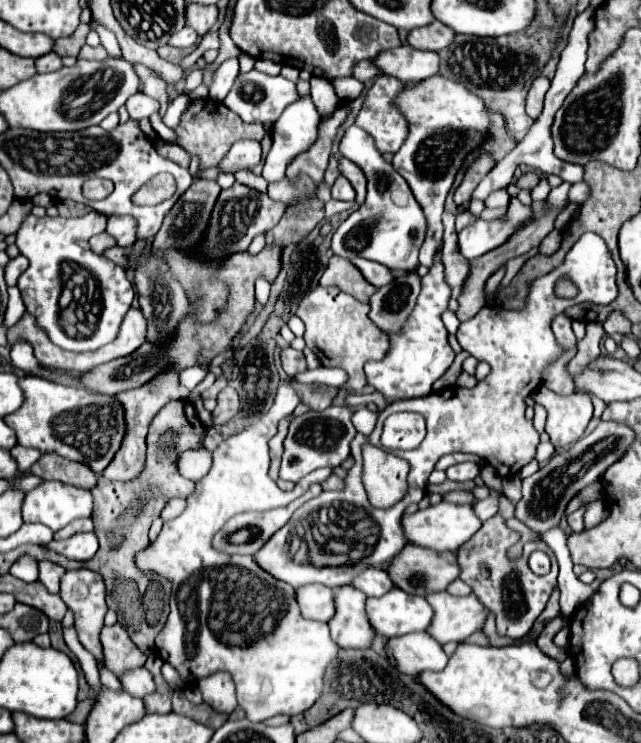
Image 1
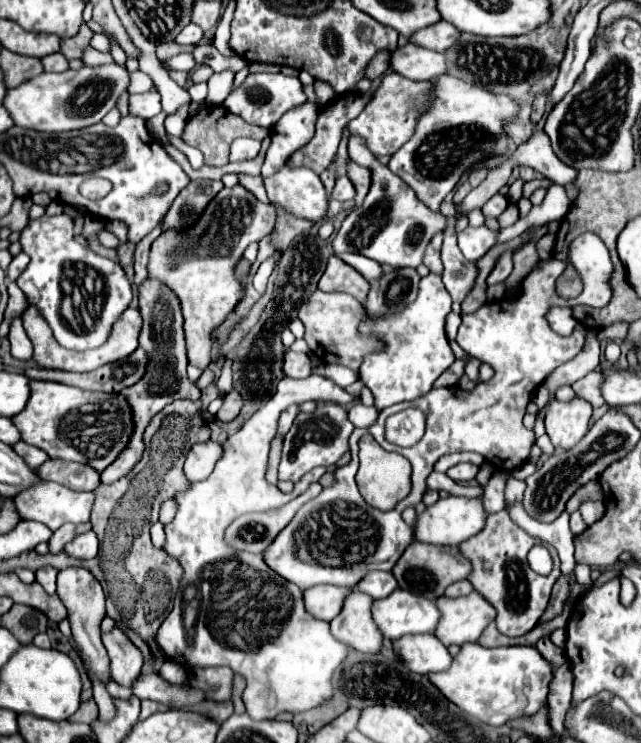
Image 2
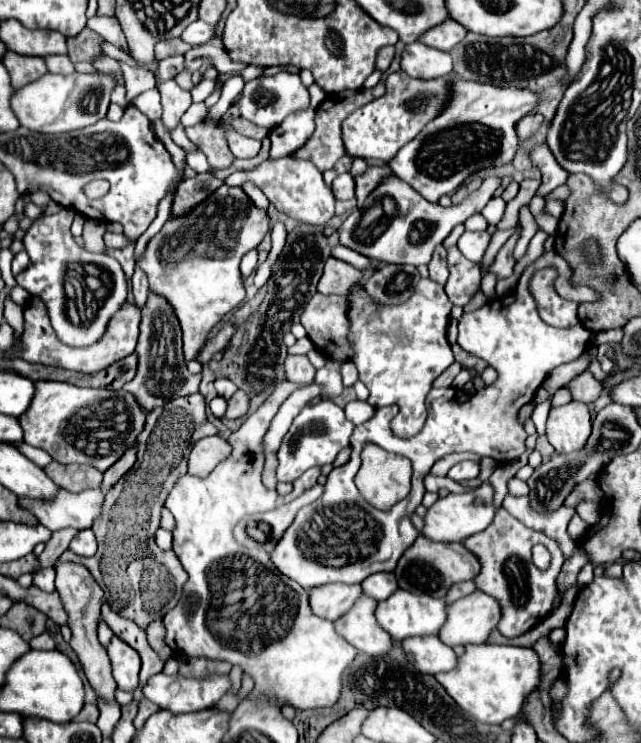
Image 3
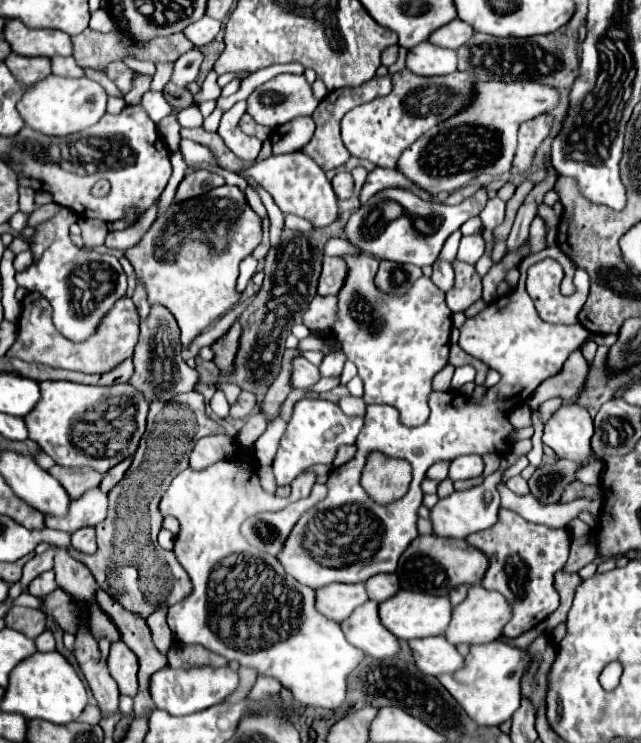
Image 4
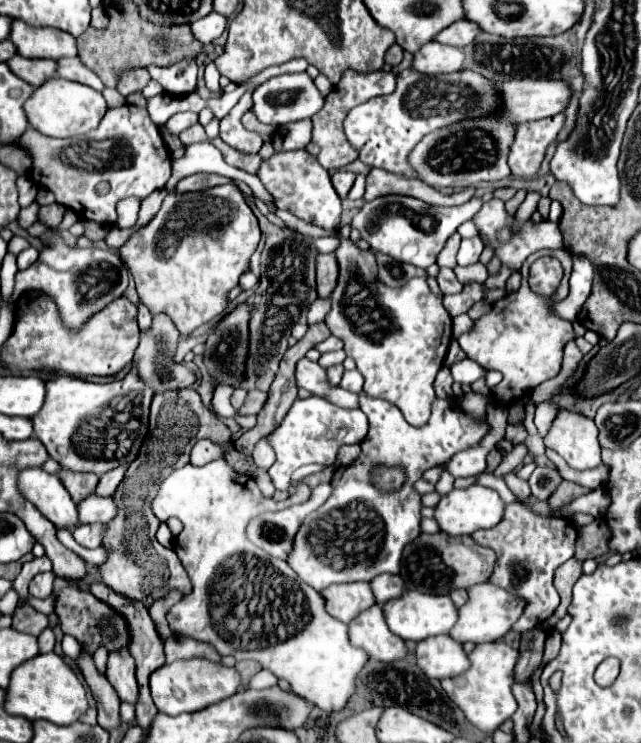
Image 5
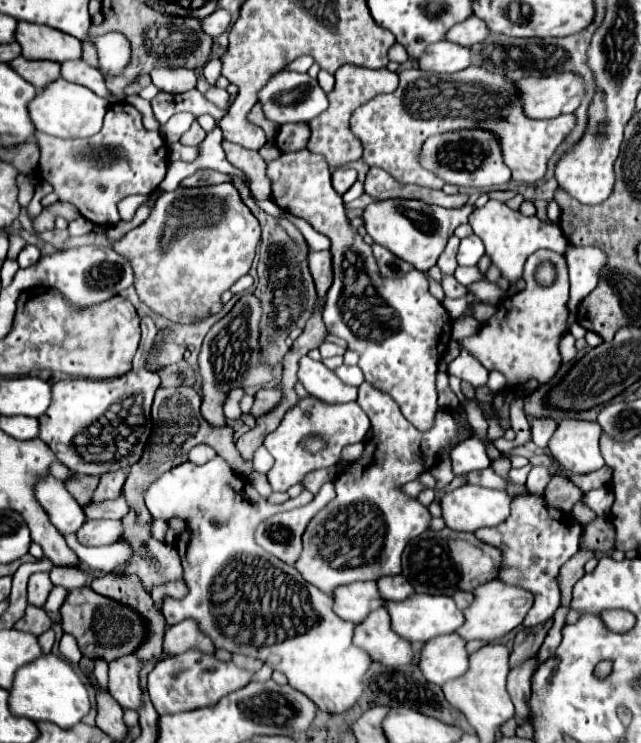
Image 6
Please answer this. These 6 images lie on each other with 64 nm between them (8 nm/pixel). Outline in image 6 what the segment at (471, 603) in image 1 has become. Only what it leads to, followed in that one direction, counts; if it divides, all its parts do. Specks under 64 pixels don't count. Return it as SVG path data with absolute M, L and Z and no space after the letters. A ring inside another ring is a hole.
M490 580L484 586L478 586L474 592L474 602L472 606L468 606L464 610L464 624L462 628L458 628L458 636L462 636L466 642L468 640L484 640L484 642L492 642L502 638L504 634L508 634L510 630L518 628L526 616L526 612L530 610L534 598L532 594L528 594L526 590L518 588L518 586L506 586L502 582Z

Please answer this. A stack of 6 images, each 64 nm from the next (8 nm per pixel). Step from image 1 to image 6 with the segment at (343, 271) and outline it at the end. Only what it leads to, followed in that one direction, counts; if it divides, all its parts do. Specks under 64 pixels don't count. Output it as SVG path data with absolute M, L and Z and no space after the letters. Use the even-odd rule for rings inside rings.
M310 252L310 272L316 282L318 298L324 300L328 288L332 286L332 254L330 252Z

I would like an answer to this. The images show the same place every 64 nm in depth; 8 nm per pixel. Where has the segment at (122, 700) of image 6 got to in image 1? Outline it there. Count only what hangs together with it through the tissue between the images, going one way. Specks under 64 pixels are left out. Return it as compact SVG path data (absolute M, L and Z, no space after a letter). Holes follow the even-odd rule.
M122 624L104 626L100 634L104 664L108 670L112 670L116 676L120 676L124 670L132 670L138 666L144 666L146 656L130 642L130 636L126 634Z

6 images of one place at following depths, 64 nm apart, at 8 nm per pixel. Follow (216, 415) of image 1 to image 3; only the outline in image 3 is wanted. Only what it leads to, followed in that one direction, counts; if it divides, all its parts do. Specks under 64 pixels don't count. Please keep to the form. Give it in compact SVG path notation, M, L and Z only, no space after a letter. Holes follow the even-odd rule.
M236 390L230 398L228 398L228 408L224 412L222 418L242 418L248 412L248 396L242 390Z

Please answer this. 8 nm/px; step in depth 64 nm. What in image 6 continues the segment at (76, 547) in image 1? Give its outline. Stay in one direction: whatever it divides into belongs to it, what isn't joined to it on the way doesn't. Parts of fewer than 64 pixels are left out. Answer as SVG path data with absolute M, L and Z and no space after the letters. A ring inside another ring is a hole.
M86 520L76 538L84 546L104 546L118 542L122 534L122 524L118 520Z

